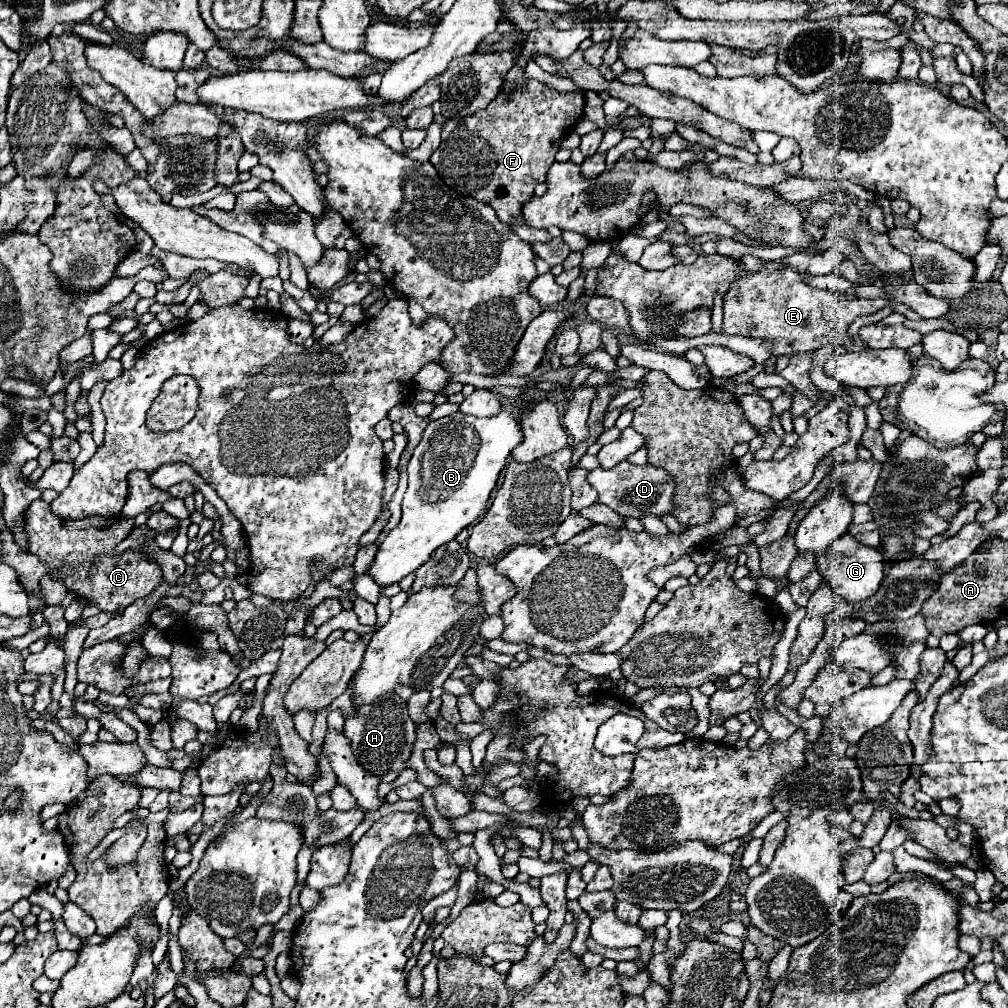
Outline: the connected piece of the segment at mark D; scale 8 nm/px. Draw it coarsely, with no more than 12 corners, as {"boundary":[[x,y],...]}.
{"boundary":[[650,464],[596,468],[588,484],[620,516],[672,512],[672,480]]}

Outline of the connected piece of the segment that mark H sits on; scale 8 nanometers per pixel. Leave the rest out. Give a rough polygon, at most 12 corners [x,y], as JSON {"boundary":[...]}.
{"boundary":[[396,694],[346,720],[358,764],[402,772],[416,724]]}

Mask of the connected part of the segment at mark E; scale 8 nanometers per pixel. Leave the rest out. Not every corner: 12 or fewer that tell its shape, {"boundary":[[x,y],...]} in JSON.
{"boundary":[[780,262],[724,296],[724,332],[864,350],[848,326],[888,300],[818,290]]}

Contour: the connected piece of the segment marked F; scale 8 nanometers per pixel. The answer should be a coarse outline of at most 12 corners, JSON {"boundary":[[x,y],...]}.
{"boundary":[[518,64],[488,108],[444,122],[448,186],[526,226],[522,206],[584,94]]}

